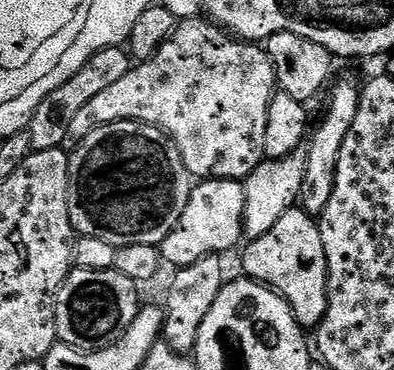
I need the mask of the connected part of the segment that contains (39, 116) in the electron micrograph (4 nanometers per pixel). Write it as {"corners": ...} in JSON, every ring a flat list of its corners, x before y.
{"corners":[[109,46,96,52,96,56,92,56,92,60,88,60,88,64,84,64,84,68,76,72,76,76,72,76,67,82,56,87,51,94,44,96,44,100,30,117,28,133,31,147,34,150,56,150,65,147,68,124,72,124,74,117,80,113,80,108,84,108,88,100,100,96,104,88,112,88,116,80,128,76,131,68,132,55,129,49,122,46]]}

